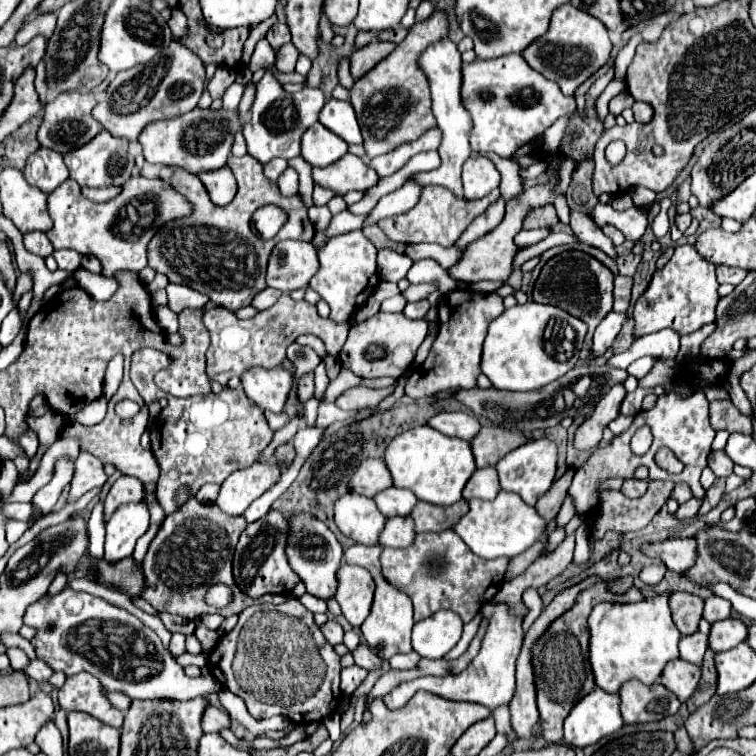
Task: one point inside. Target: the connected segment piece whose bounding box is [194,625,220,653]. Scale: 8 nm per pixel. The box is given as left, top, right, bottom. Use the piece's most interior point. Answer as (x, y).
(208, 638)

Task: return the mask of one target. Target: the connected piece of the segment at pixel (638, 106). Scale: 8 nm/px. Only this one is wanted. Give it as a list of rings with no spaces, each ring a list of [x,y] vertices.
[[[642,101],[634,103],[634,105],[632,105],[632,111],[634,111],[634,117],[636,117],[638,123],[650,123],[650,119],[652,119],[652,115],[654,115],[652,105],[650,105],[650,103],[642,103]]]

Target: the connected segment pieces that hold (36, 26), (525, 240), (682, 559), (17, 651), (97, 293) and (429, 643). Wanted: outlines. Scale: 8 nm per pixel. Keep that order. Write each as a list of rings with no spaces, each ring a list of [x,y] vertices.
[[[44,13],[44,15],[34,15],[24,23],[24,27],[16,35],[16,45],[26,45],[32,37],[41,34],[49,39],[56,27],[56,15],[54,13]]]
[[[532,229],[532,231],[520,231],[515,237],[514,242],[518,247],[530,247],[530,245],[534,245],[534,243],[538,243],[538,241],[542,241],[542,239],[546,239],[548,235],[552,233],[552,229]]]
[[[694,537],[670,539],[664,543],[648,543],[642,547],[648,557],[658,557],[674,573],[686,573],[698,557],[698,545]]]
[[[12,647],[6,651],[10,655],[10,665],[16,669],[16,671],[24,671],[24,667],[30,663],[28,655],[20,649],[20,647]]]
[[[78,269],[78,271],[74,273],[74,277],[78,279],[80,287],[82,287],[92,299],[96,299],[96,301],[108,301],[108,299],[116,293],[116,289],[118,289],[118,281],[116,281],[116,279],[104,279],[102,275],[90,277],[90,275],[86,275],[84,269]]]
[[[438,611],[414,625],[412,649],[424,659],[442,659],[462,635],[462,619],[452,611]]]

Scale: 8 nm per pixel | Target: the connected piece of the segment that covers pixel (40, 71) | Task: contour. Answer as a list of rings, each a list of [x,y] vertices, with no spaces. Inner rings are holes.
[[[40,61],[38,67],[36,67],[36,81],[34,81],[34,85],[36,85],[39,98],[42,99],[42,105],[45,105],[47,103],[48,87],[46,87],[46,65],[44,65],[44,61]]]

